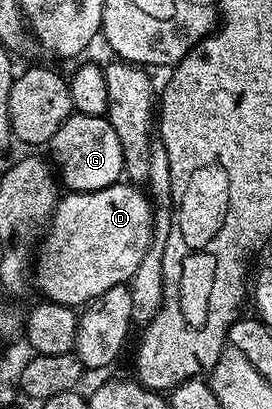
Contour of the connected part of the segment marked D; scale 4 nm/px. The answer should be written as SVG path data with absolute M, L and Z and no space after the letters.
M118 180L114 186L102 190L78 190L58 197L57 207L49 219L47 229L35 254L35 286L42 290L51 302L74 308L94 302L107 288L124 286L135 276L135 268L147 252L147 244L153 235L153 204L140 185Z

